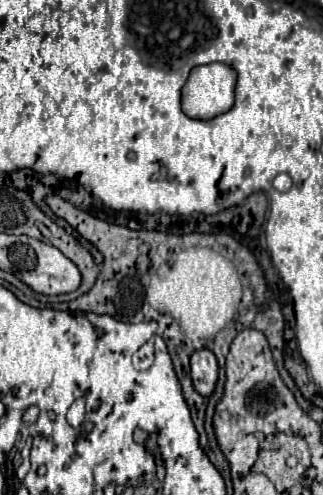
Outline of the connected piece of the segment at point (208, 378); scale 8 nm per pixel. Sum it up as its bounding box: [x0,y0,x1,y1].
[191,348,219,396]

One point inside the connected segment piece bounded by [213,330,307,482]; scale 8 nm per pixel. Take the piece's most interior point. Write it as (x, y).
(249, 363)

